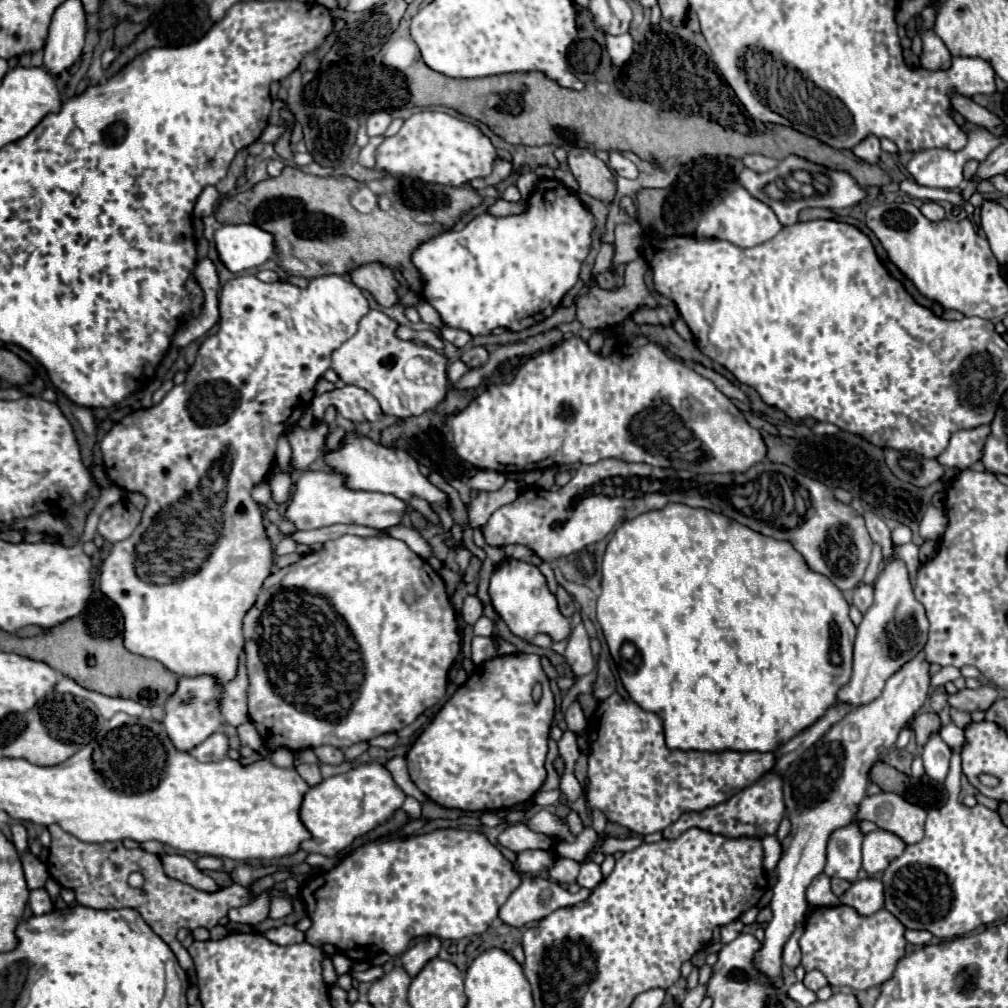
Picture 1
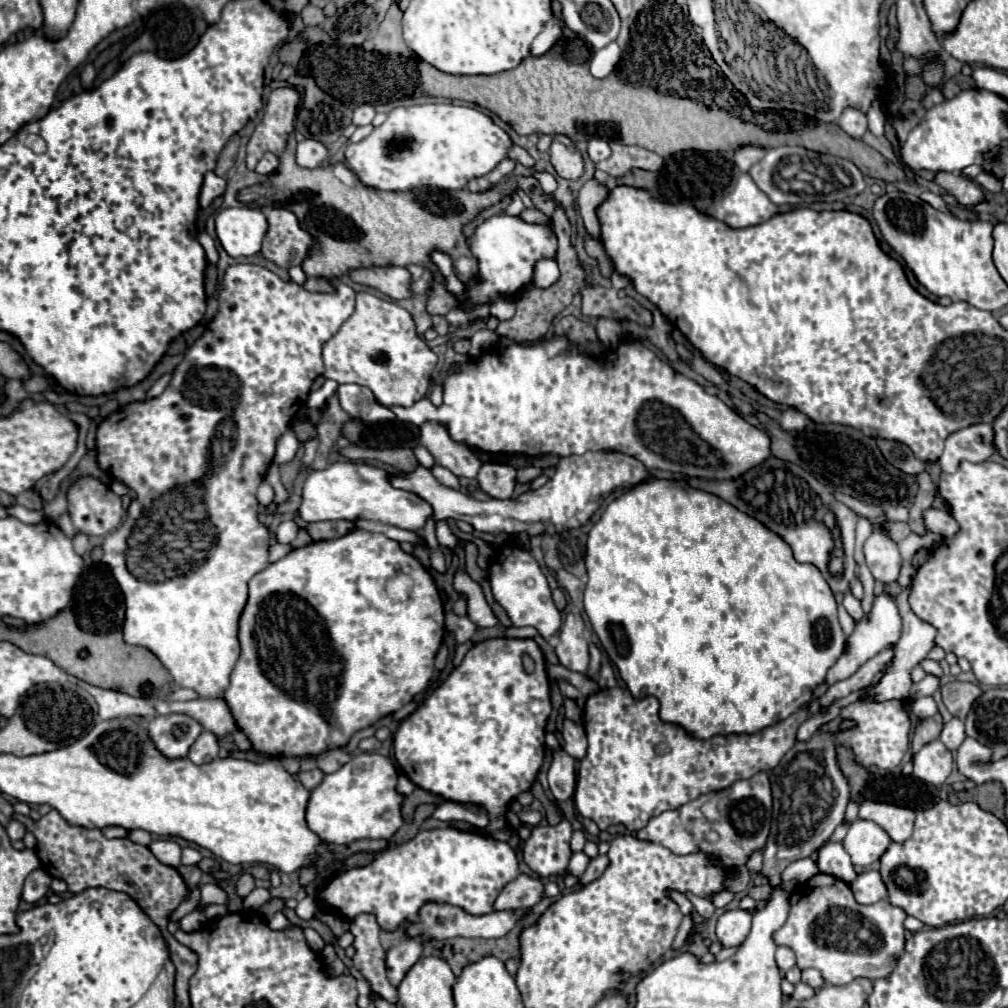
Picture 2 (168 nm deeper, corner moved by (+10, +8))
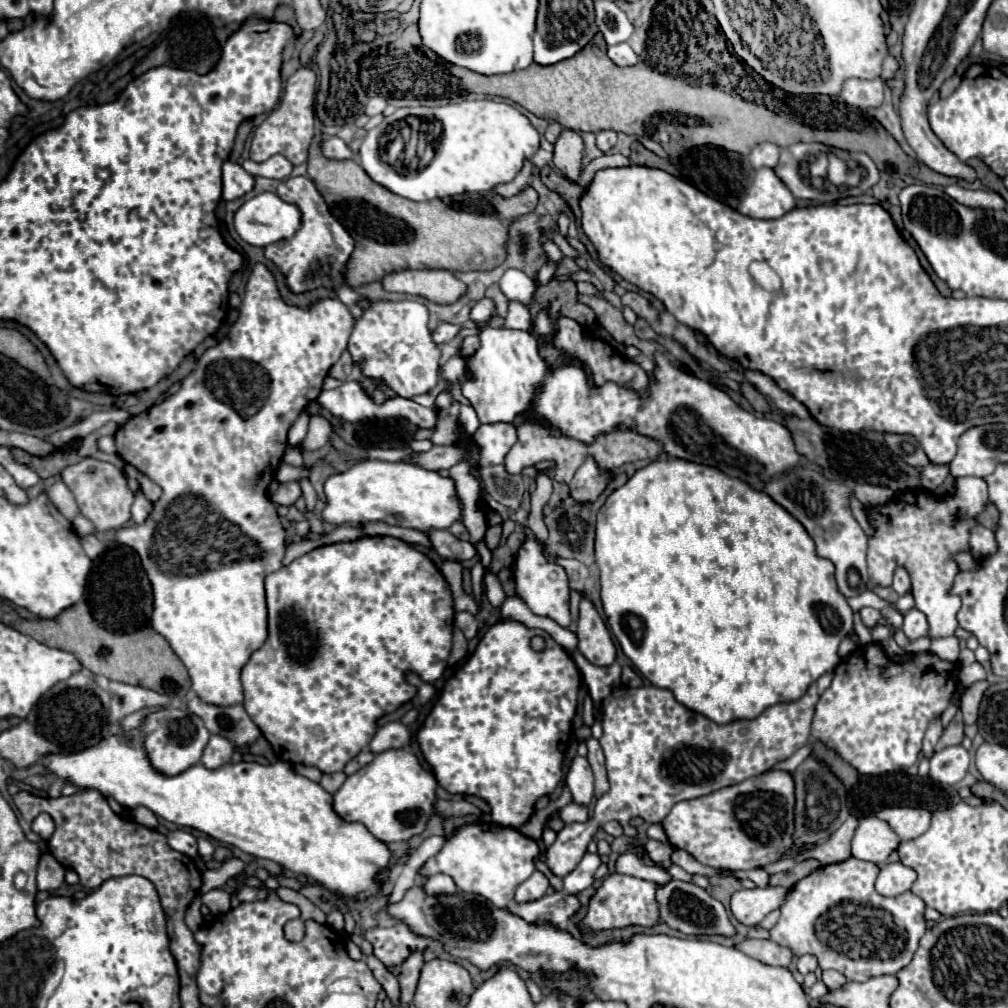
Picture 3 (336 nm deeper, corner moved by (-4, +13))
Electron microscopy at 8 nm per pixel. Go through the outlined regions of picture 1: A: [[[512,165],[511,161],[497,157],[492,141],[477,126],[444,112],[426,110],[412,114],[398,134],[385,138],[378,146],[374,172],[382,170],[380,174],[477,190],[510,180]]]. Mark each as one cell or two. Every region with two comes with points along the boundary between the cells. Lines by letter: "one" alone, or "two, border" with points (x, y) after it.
A: two, border (497, 157), (493, 161), (488, 175), (475, 177), (468, 185)

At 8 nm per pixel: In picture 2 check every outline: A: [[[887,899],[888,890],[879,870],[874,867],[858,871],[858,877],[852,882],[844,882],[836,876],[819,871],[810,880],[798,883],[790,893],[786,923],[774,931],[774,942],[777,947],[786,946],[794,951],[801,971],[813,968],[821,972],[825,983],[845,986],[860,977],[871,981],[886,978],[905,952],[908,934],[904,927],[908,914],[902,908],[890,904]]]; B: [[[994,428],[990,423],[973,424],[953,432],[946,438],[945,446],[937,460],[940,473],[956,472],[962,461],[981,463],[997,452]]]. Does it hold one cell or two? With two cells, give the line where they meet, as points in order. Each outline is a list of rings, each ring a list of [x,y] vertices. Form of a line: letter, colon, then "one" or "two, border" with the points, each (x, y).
A: two, border (849, 882), (853, 896), (860, 903), (869, 904), (886, 899)
B: one

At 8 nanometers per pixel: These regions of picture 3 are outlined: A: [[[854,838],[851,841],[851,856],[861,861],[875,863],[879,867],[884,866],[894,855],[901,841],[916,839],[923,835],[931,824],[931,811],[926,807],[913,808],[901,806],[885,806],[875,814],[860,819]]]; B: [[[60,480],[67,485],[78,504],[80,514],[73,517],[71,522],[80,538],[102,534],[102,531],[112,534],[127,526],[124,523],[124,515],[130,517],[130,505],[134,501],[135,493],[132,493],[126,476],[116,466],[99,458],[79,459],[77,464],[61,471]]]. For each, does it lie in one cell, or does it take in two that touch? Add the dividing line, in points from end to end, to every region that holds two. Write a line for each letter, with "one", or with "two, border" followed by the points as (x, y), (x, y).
A: two, border (875, 815), (881, 818), (901, 840)
B: two, border (80, 514), (92, 524), (98, 533)

